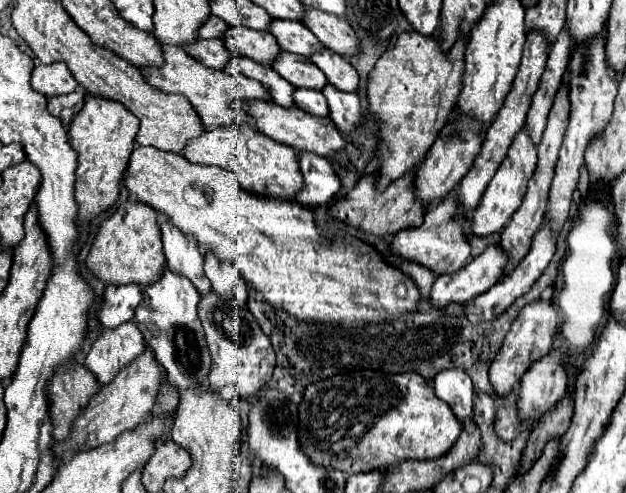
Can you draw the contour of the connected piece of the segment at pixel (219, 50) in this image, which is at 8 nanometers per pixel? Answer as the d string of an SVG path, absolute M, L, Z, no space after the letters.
M197 39L191 45L181 45L193 59L203 63L205 67L213 69L225 69L233 53L225 47L223 39Z

